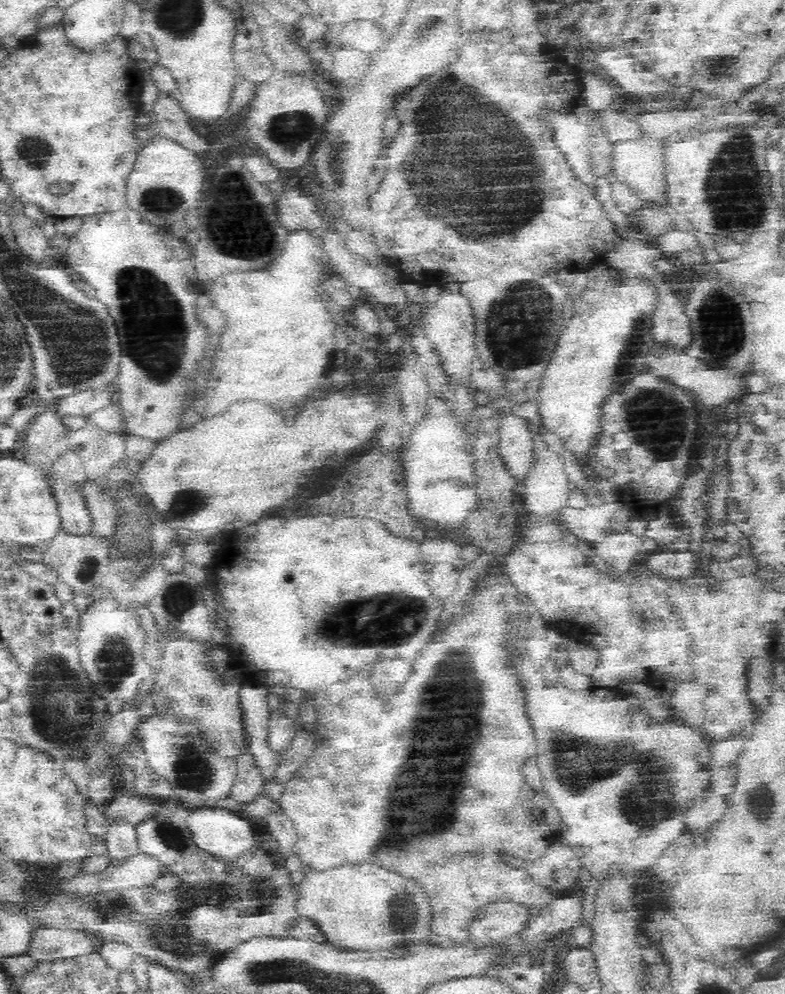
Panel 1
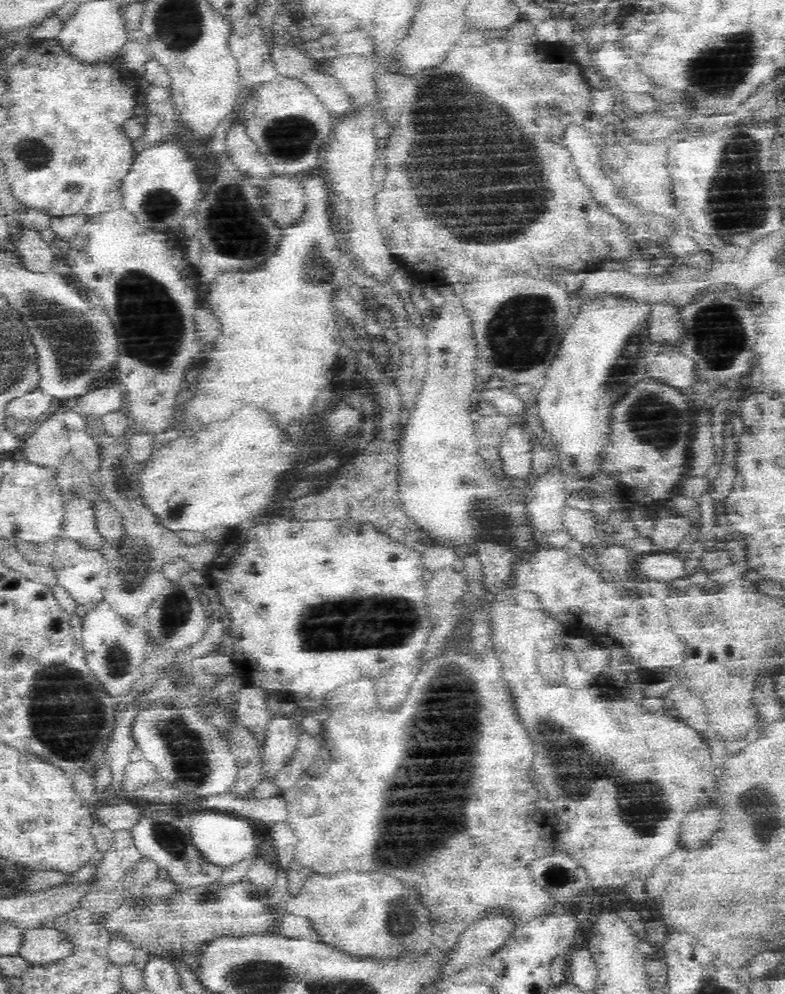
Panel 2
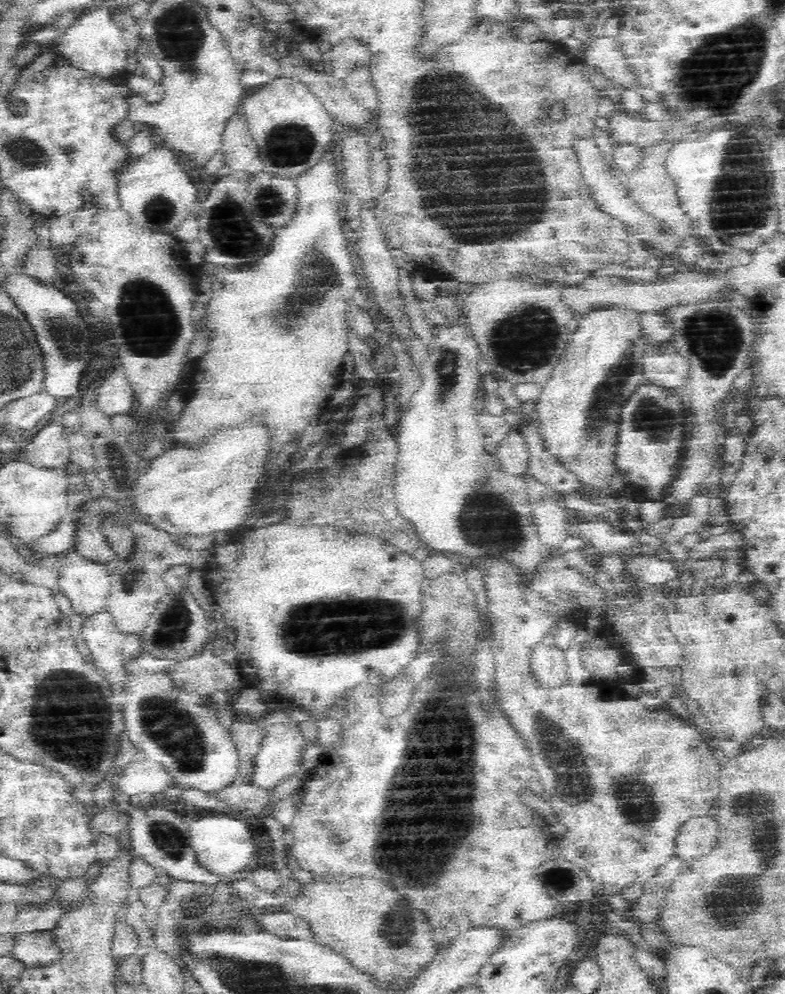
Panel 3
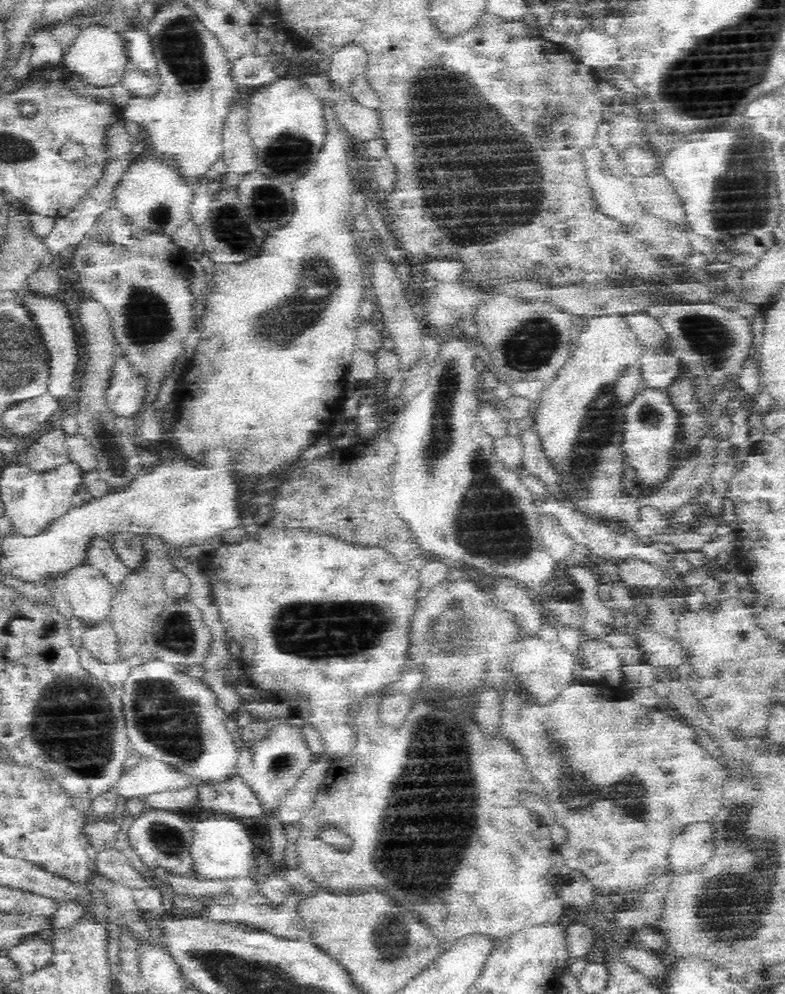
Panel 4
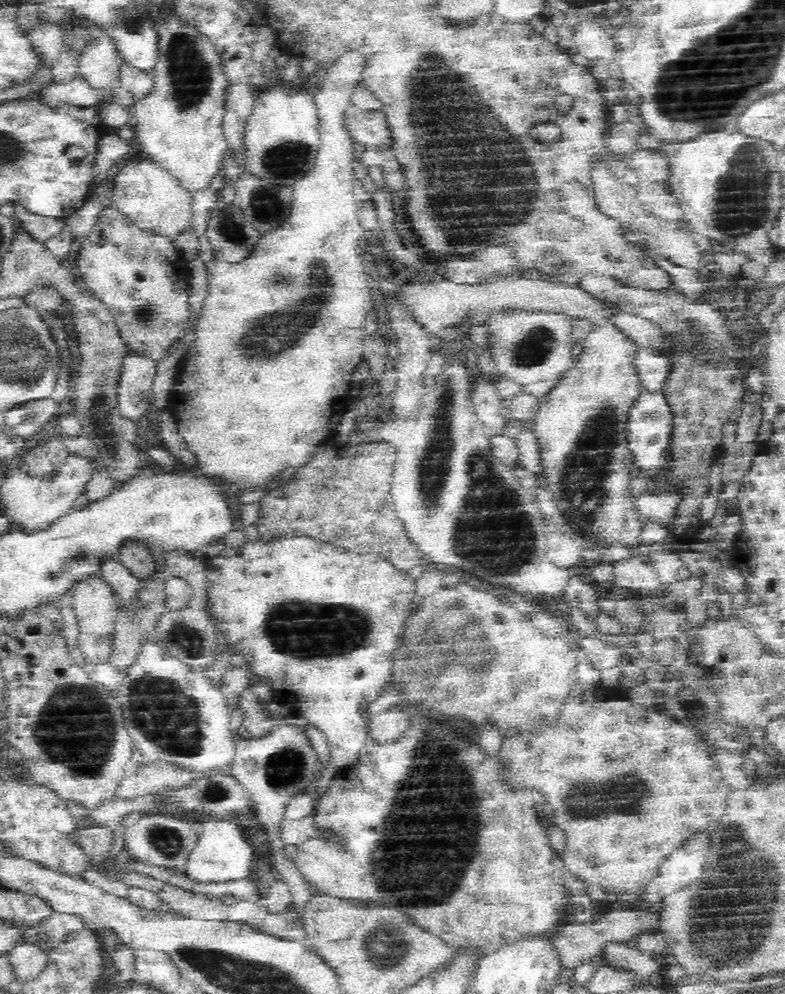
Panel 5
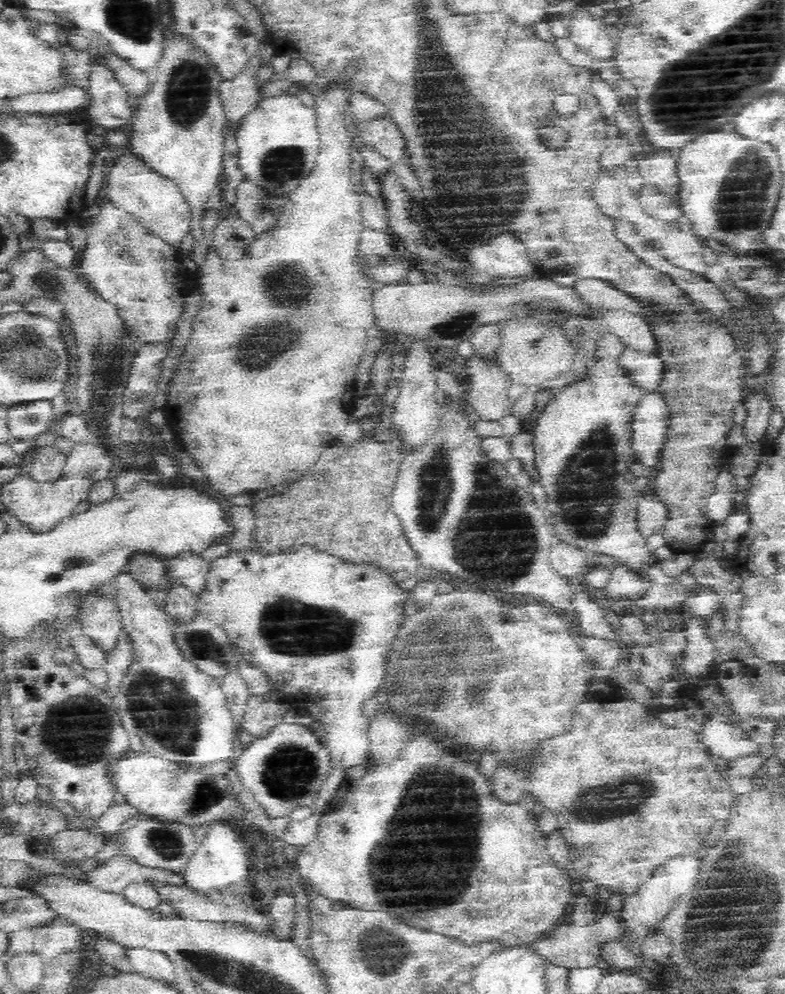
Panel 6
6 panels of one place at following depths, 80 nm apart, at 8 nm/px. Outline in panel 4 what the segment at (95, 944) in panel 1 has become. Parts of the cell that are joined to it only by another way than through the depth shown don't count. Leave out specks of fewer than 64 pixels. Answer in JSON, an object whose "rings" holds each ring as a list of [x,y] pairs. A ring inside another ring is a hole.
{"rings":[[[49,932],[22,938],[17,945],[9,948],[8,956],[18,963],[22,973],[31,973],[48,966],[54,958],[53,941],[50,940]]]}

